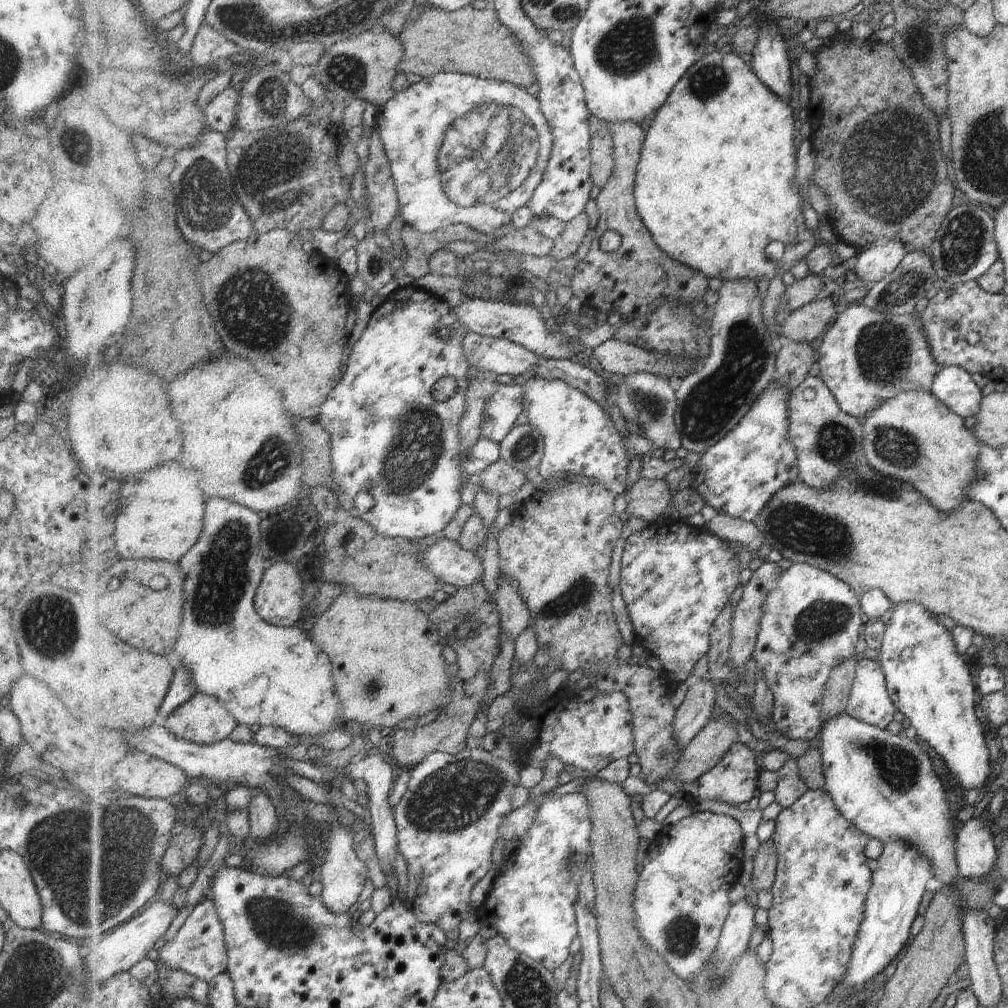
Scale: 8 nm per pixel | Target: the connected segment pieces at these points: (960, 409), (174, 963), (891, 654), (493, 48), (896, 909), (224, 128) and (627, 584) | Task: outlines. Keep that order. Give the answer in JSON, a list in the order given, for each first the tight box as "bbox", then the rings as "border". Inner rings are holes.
[{"bbox":[930,366,982,419],"border":[[[958,366],[942,367],[934,377],[930,393],[962,419],[974,416],[982,397],[970,374]]]},{"bbox":[158,899,228,983],"border":[[[213,899],[199,901],[184,925],[173,939],[166,941],[159,950],[158,961],[163,961],[170,969],[179,969],[210,983],[216,976],[228,970],[228,946],[224,922],[217,912]]]},{"bbox":[880,602,989,790],"border":[[[900,602],[891,606],[891,616],[884,624],[884,633],[880,648],[880,663],[891,701],[899,712],[905,727],[927,742],[943,759],[960,790],[970,788],[983,789],[985,778],[989,776],[989,757],[985,746],[985,737],[973,710],[978,693],[972,685],[967,666],[955,650],[948,630],[937,623],[931,611],[921,603]]]},{"bbox":[397,4,538,88],"border":[[[427,4],[419,18],[397,31],[397,36],[404,42],[405,56],[400,62],[400,72],[405,75],[413,73],[425,78],[439,73],[461,73],[510,82],[521,88],[538,82],[530,54],[517,35],[501,22],[494,8],[468,6],[448,11],[435,6],[429,8]]]},{"bbox":[841,839,933,995],"border":[[[889,839],[883,844],[882,849],[880,857],[877,859],[878,869],[874,872],[874,883],[866,901],[864,924],[861,925],[860,934],[854,945],[854,953],[852,954],[848,976],[845,977],[843,984],[841,984],[843,988],[844,986],[849,986],[849,995],[867,988],[868,982],[873,980],[894,959],[893,956],[898,954],[899,950],[905,946],[905,942],[909,938],[911,922],[917,916],[917,906],[919,906],[921,896],[925,892],[925,882],[933,876],[933,866],[909,843],[901,839]]]},{"bbox":[204,86,240,136],"border":[[[231,86],[221,94],[215,95],[211,102],[206,104],[204,113],[209,128],[222,132],[225,136],[233,132],[233,124],[237,122],[236,114],[240,104],[238,88]]]},{"bbox":[620,517,741,684],"border":[[[667,517],[633,533],[624,543],[620,590],[633,624],[636,643],[658,656],[664,673],[678,684],[693,674],[695,664],[712,648],[711,630],[731,594],[739,588],[741,566],[734,546],[719,540],[709,529]]]}]

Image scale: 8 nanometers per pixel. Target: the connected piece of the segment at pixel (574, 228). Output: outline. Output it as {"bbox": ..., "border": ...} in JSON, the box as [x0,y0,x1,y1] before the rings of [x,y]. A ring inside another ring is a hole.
{"bbox":[550,212,589,261],"border":[[[583,212],[571,222],[566,223],[563,234],[554,240],[554,247],[550,255],[558,261],[575,255],[575,252],[579,250],[579,246],[583,244],[587,231],[589,231],[589,218]]]}

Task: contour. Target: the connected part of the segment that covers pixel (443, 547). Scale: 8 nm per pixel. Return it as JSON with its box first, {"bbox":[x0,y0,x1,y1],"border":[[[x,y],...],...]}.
{"bbox":[420,537,483,589],"border":[[[445,537],[424,548],[420,557],[442,583],[448,582],[461,589],[472,587],[483,576],[482,560],[475,552],[465,550],[458,542]]]}

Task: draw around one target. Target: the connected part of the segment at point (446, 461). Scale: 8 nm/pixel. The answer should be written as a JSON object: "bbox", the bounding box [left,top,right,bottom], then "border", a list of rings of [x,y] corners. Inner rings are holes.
{"bbox":[317,284,501,540],"border":[[[414,284],[408,286],[398,287],[390,293],[385,301],[376,307],[371,315],[370,320],[362,332],[360,339],[355,342],[350,350],[348,361],[346,362],[345,374],[342,374],[341,382],[328,394],[326,401],[320,406],[320,413],[317,420],[323,425],[324,430],[328,430],[332,442],[332,461],[333,461],[333,474],[334,488],[333,493],[337,498],[337,506],[341,509],[349,511],[356,519],[363,519],[368,522],[373,528],[376,528],[381,535],[391,538],[408,538],[409,540],[421,540],[427,536],[435,536],[439,532],[445,530],[445,526],[453,520],[453,516],[457,514],[457,510],[461,508],[461,488],[464,486],[464,476],[469,475],[470,481],[473,481],[476,476],[479,476],[483,470],[488,466],[495,464],[501,460],[501,447],[498,442],[487,437],[481,437],[476,440],[473,447],[468,450],[468,455],[462,454],[462,436],[460,434],[462,420],[466,406],[468,404],[468,388],[470,381],[468,374],[470,372],[470,362],[465,354],[464,340],[468,333],[468,328],[457,318],[452,306],[445,300],[440,299],[437,295],[429,291],[415,287]],[[439,328],[448,328],[451,332],[449,338],[437,336]],[[443,376],[451,376],[457,384],[457,390],[453,397],[447,401],[437,402],[433,398],[433,386],[437,384],[437,380],[441,380]],[[361,491],[367,491],[371,496],[375,497],[375,508],[369,512],[361,514],[355,508],[355,496]]]}

